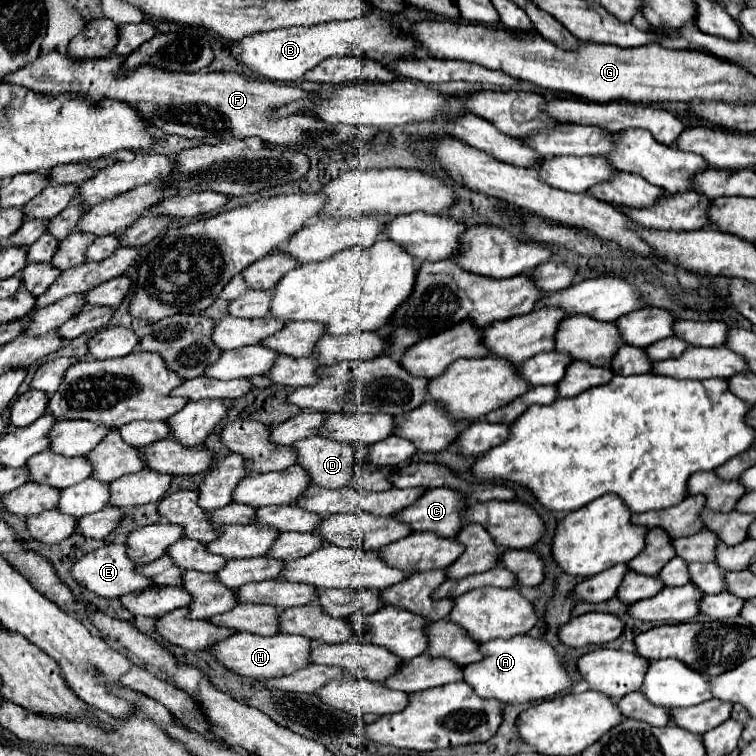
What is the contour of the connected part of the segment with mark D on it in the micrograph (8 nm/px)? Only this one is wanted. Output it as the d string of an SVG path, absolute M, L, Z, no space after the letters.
M310 436L294 442L296 464L308 472L310 484L322 488L342 488L354 476L356 444L342 444L322 436Z

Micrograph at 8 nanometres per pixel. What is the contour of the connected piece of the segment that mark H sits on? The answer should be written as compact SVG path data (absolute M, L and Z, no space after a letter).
M232 634L230 638L224 638L210 646L210 652L218 662L222 662L224 668L228 668L234 674L256 678L256 680L268 680L268 678L280 678L288 676L302 666L308 666L310 656L310 640L296 634L274 634L274 636L256 636L256 634Z

